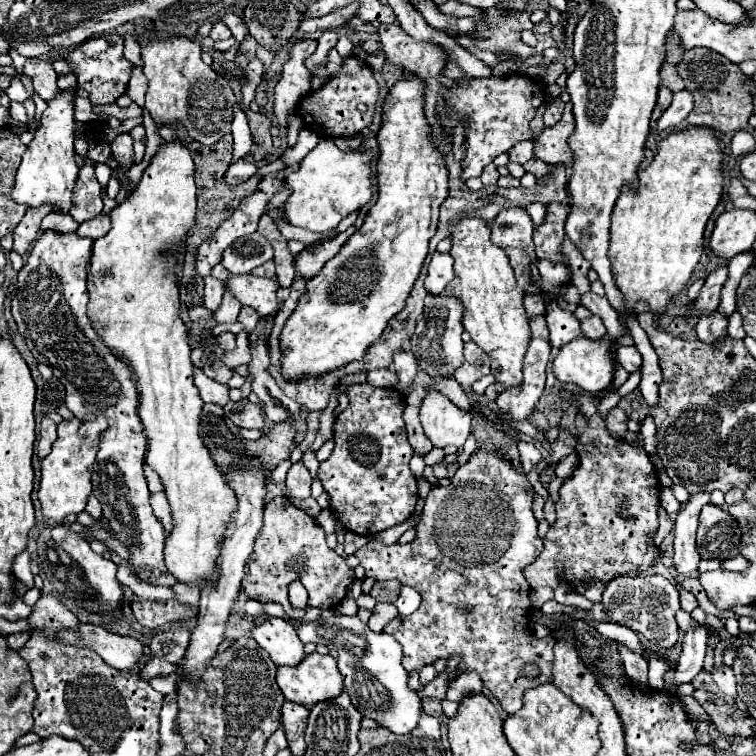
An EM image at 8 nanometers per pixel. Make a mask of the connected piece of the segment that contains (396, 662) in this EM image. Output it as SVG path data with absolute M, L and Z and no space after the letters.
M345 615L301 623L297 633L303 643L325 643L327 647L335 647L339 671L345 679L345 691L363 717L377 721L395 735L405 735L417 727L423 713L421 699L407 683L409 673L401 665L401 645L393 641L393 637L387 633L373 633L365 623L359 621L359 617Z

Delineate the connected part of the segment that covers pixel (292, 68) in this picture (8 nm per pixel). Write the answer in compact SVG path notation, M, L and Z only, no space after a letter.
M315 39L295 41L283 65L283 75L275 87L275 103L273 103L273 113L283 129L287 129L289 111L299 103L299 99L305 93L311 91L311 75L305 67L305 59L311 53L315 53L315 49L317 49Z

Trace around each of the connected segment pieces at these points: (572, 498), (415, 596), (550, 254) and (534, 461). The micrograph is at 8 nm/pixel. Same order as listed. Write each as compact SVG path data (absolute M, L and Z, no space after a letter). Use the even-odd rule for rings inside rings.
M561 393L561 399L573 399L577 397L581 403L581 413L585 413L591 419L589 429L579 437L577 443L577 455L579 455L579 465L573 471L571 477L567 477L559 489L559 501L557 501L557 521L549 527L547 535L543 537L543 551L541 555L533 561L533 565L525 567L525 579L531 585L531 589L539 589L543 585L555 589L561 581L569 583L575 587L575 591L581 591L581 583L587 577L595 577L603 583L609 583L615 575L619 573L629 573L629 571L643 571L649 565L653 565L659 557L661 551L657 547L649 545L649 533L655 533L659 527L657 521L657 507L659 507L659 479L655 475L655 469L649 461L649 455L645 453L643 447L637 447L633 443L627 443L625 439L615 439L609 435L605 429L605 421L597 415L597 403L585 395L585 393ZM623 509L629 511L633 521L621 519L617 513Z
M403 587L399 591L399 597L395 601L395 607L399 609L401 615L411 615L411 613L417 611L419 603L421 603L421 595L415 589L411 589L411 587Z
M551 203L547 207L547 217L545 223L535 229L533 241L535 241L535 251L539 259L549 259L549 261L563 261L567 259L559 253L559 245L565 239L565 219L569 215L569 205L567 203Z
M519 441L517 447L519 447L519 453L521 453L521 465L523 465L523 471L529 475L529 473L539 465L539 461L543 459L543 455L541 455L541 451L539 451L533 443Z

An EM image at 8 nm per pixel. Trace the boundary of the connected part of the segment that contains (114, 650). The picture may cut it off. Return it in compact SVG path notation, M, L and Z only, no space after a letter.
M79 625L77 633L57 633L61 641L69 641L71 645L89 645L97 655L103 657L103 661L115 669L133 669L141 657L147 657L143 653L143 643L133 637L123 637L117 633L107 631L101 625Z

